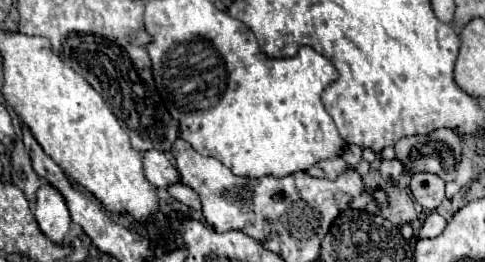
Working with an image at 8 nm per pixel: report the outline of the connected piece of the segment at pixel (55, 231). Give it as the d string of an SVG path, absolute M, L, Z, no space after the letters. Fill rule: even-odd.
M43 184L37 190L37 204L35 204L35 220L41 232L55 244L61 244L65 234L69 232L71 218L63 196L49 184Z

